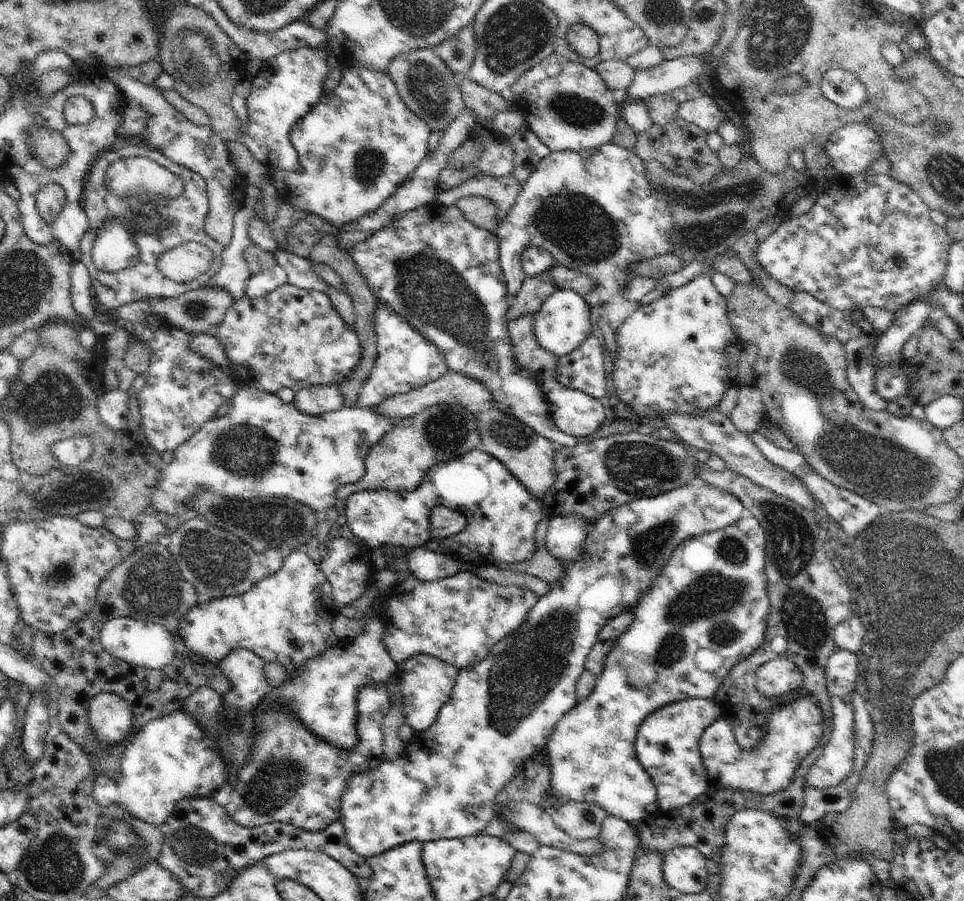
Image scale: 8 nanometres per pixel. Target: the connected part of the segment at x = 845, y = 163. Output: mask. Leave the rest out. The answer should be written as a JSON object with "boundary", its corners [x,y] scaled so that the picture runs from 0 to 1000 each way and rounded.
{"boundary":[[[899,135],[866,144],[856,160],[861,183],[873,194],[894,192],[917,171],[914,153]]]}

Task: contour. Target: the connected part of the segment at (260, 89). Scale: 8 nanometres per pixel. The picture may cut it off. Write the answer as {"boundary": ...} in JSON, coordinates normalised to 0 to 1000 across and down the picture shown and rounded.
{"boundary":[[[334,52],[301,54],[276,65],[266,84],[263,84],[260,103],[256,111],[256,142],[248,158],[255,161],[260,172],[272,180],[279,191],[286,188],[300,190],[310,186],[310,175],[305,161],[302,159],[301,148],[305,139],[328,118],[330,110],[336,104],[337,100],[334,94],[342,77],[338,68],[340,62],[341,59]]]}

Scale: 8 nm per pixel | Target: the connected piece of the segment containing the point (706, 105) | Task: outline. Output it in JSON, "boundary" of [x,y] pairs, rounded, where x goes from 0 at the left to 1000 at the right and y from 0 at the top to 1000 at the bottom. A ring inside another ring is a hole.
{"boundary":[[[731,103],[722,110],[704,114],[702,129],[720,137],[733,148],[744,145],[745,140],[755,132],[751,132],[751,125],[749,125],[749,122],[739,112],[740,110],[740,107]]]}

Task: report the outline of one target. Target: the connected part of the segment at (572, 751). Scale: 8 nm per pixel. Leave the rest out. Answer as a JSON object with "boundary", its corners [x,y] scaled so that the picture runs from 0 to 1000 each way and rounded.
{"boundary":[[[773,570],[766,576],[761,582],[755,583],[752,587],[732,592],[723,596],[712,598],[706,605],[701,607],[697,614],[695,622],[688,630],[686,638],[679,644],[679,648],[673,655],[672,659],[664,665],[664,668],[652,676],[659,681],[659,688],[652,694],[651,699],[643,707],[643,710],[636,717],[632,728],[628,733],[628,743],[619,754],[615,769],[608,774],[593,787],[588,790],[579,800],[575,815],[568,820],[564,832],[567,834],[567,839],[571,845],[570,856],[571,862],[571,881],[573,897],[562,897],[566,901],[573,901],[580,895],[590,890],[613,890],[618,891],[628,897],[633,905],[645,908],[652,913],[666,913],[674,905],[680,902],[682,899],[682,879],[676,863],[667,853],[664,845],[661,842],[659,834],[659,819],[663,806],[668,801],[668,798],[686,787],[688,784],[693,784],[697,780],[712,777],[713,775],[729,775],[740,776],[745,764],[748,762],[749,756],[756,749],[756,746],[768,735],[784,725],[788,717],[793,715],[798,698],[798,679],[800,666],[797,659],[798,646],[794,636],[795,622],[795,589],[790,586],[785,575],[778,570]]]}

